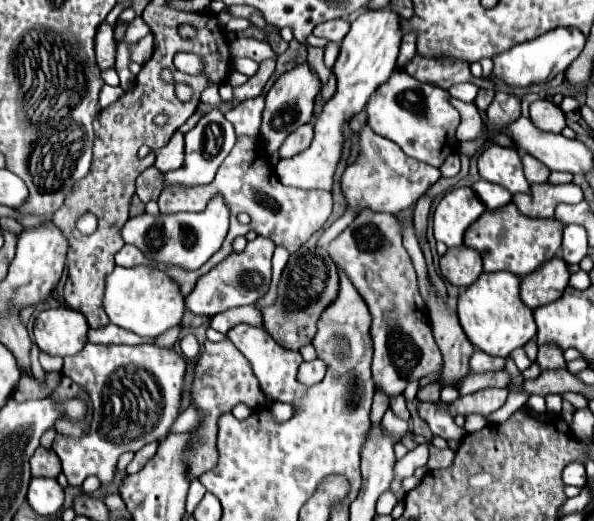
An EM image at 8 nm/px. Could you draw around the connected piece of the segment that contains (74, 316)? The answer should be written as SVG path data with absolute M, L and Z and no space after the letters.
M59 306L43 310L35 320L35 342L51 356L73 356L87 344L87 320L81 312Z

